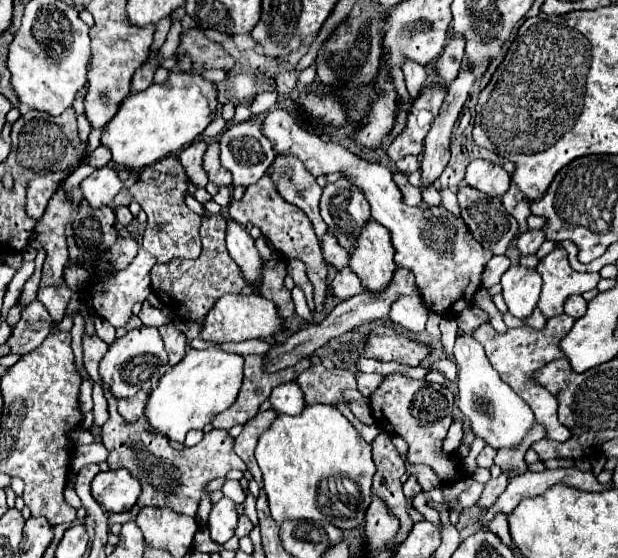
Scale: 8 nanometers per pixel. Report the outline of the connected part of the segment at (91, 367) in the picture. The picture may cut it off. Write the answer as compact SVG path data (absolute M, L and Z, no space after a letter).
M84 334L84 336L82 336L82 348L84 348L84 366L86 366L86 372L90 374L90 378L92 378L94 382L100 382L98 362L100 362L102 356L106 354L108 344L106 344L104 340L100 340L96 334L94 334L94 336Z

